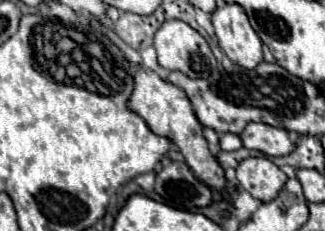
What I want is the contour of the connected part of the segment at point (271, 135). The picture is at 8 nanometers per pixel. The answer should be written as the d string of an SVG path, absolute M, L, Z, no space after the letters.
M249 123L241 133L239 139L247 149L261 151L269 157L273 155L289 155L293 151L293 141L289 133L279 127L271 127L267 123Z

